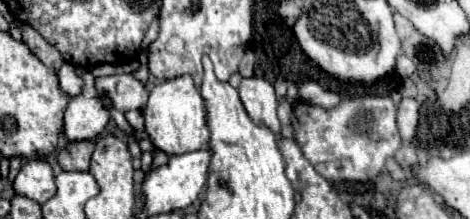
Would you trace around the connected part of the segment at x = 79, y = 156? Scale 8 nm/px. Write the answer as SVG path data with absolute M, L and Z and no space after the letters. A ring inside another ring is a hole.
M79 140L79 142L67 142L63 150L59 152L59 166L63 170L89 170L89 160L95 150L93 140Z

